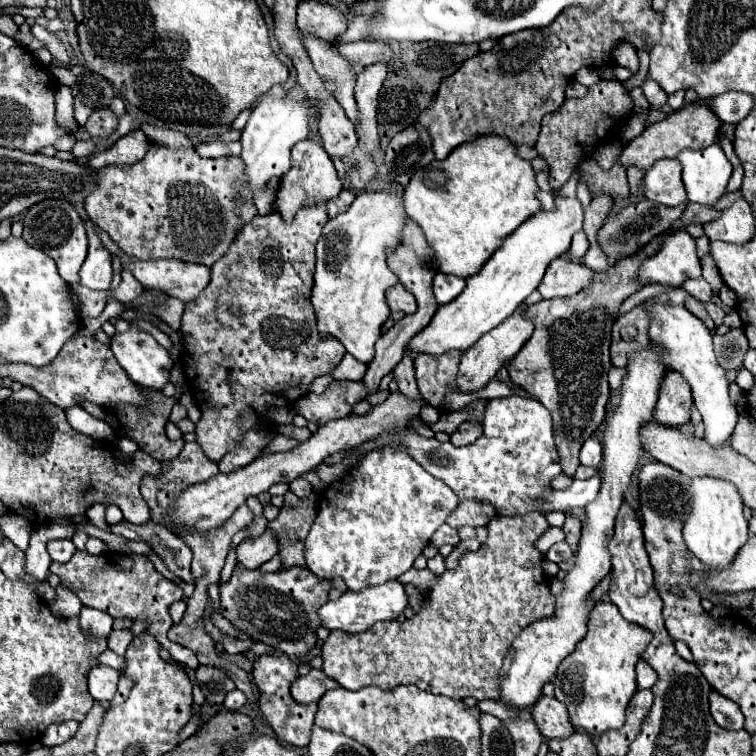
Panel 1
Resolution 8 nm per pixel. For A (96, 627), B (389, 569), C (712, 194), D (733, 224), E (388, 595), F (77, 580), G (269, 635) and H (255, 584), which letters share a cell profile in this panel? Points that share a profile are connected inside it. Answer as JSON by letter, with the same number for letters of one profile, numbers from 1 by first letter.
{"A":1,"B":2,"C":3,"D":4,"E":5,"F":6,"G":7,"H":7}

